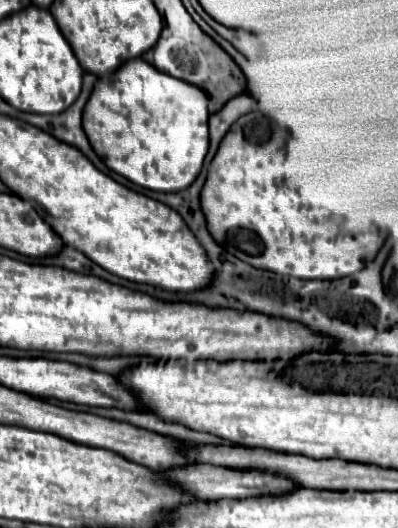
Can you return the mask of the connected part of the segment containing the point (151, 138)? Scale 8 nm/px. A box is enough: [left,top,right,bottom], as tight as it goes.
[83,58,209,192]

